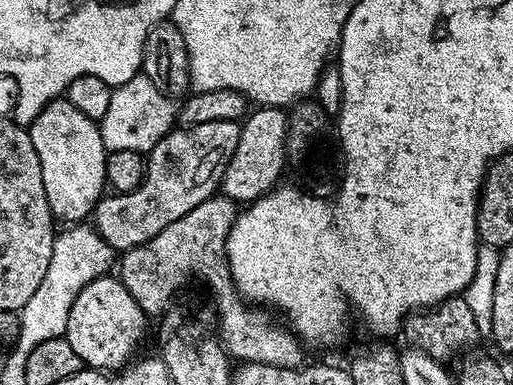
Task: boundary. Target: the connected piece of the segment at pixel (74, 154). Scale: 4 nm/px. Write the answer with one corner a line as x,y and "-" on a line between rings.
67,98
52,100
34,118
34,122
27,125
30,142
34,142
34,150
38,150
38,162
42,162
42,186
46,186
46,202
50,206
53,217
57,221
65,220
68,226
75,225
93,215
98,203
106,192
106,162
109,151
104,146
104,139
100,133
100,125
95,120
86,118
82,110
70,106

